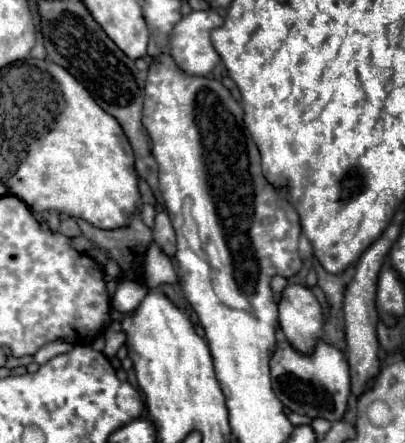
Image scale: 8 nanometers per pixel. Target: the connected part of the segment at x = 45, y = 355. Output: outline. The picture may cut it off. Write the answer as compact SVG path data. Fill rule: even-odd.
M54 341L54 343L48 343L48 345L44 345L36 355L34 355L34 361L38 363L38 365L42 365L42 363L46 363L46 361L50 361L52 357L56 357L56 355L60 355L60 353L64 353L64 351L70 351L74 345L70 345L70 343L64 343L64 341Z

